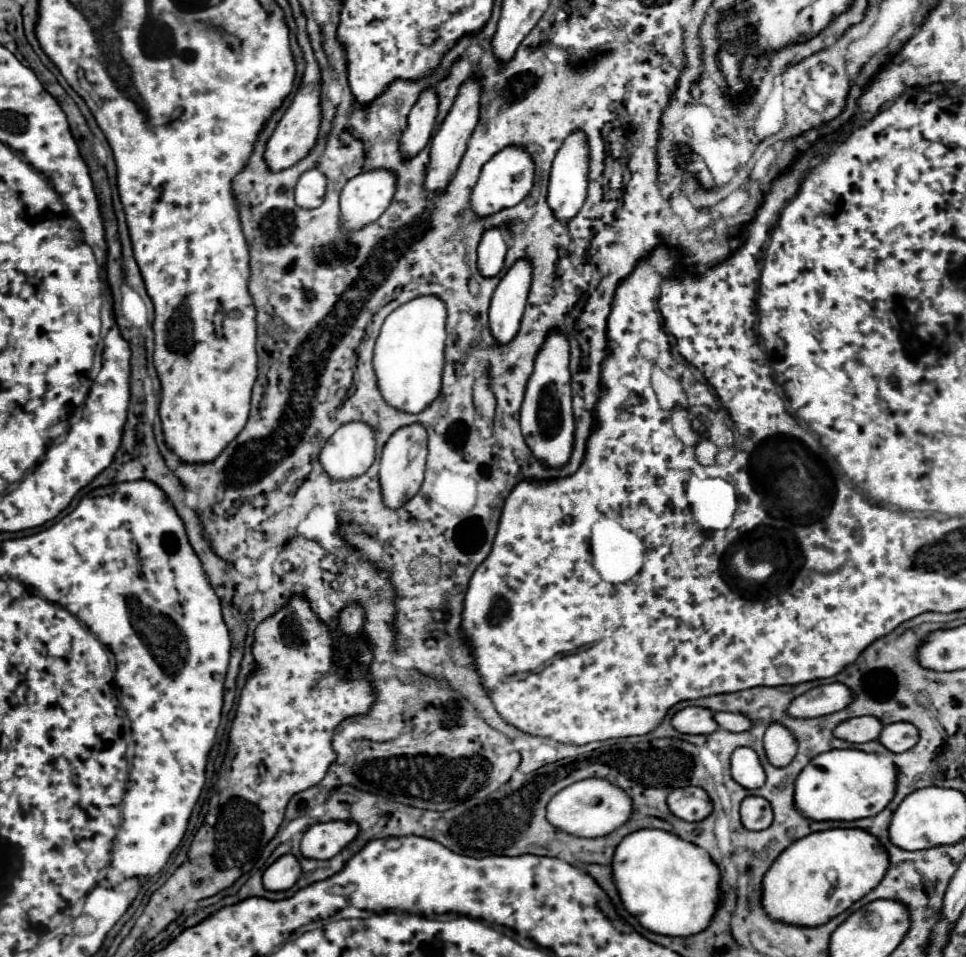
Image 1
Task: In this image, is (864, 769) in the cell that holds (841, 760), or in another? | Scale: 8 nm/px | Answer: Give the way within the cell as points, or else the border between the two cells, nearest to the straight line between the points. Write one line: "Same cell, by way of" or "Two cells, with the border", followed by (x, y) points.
Same cell, by way of (852, 765)

